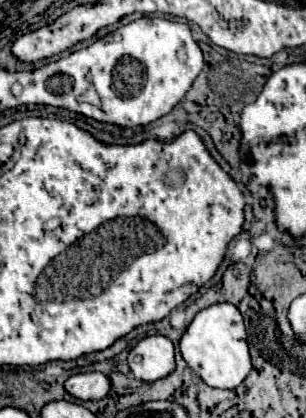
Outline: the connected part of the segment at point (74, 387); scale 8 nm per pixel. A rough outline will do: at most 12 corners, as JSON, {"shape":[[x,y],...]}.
{"shape":[[102,372],[76,374],[66,392],[80,400],[100,400],[110,392]]}

